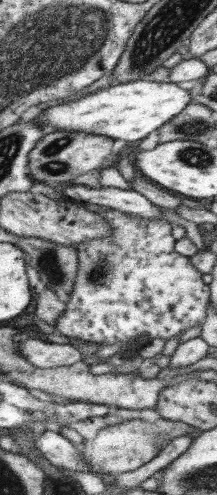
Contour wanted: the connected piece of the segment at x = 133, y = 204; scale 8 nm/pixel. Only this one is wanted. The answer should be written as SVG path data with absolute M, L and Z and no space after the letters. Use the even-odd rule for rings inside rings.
M73 184L61 190L64 197L81 204L98 205L103 208L115 209L143 219L162 219L161 212L146 197L133 189L115 187L91 188Z

